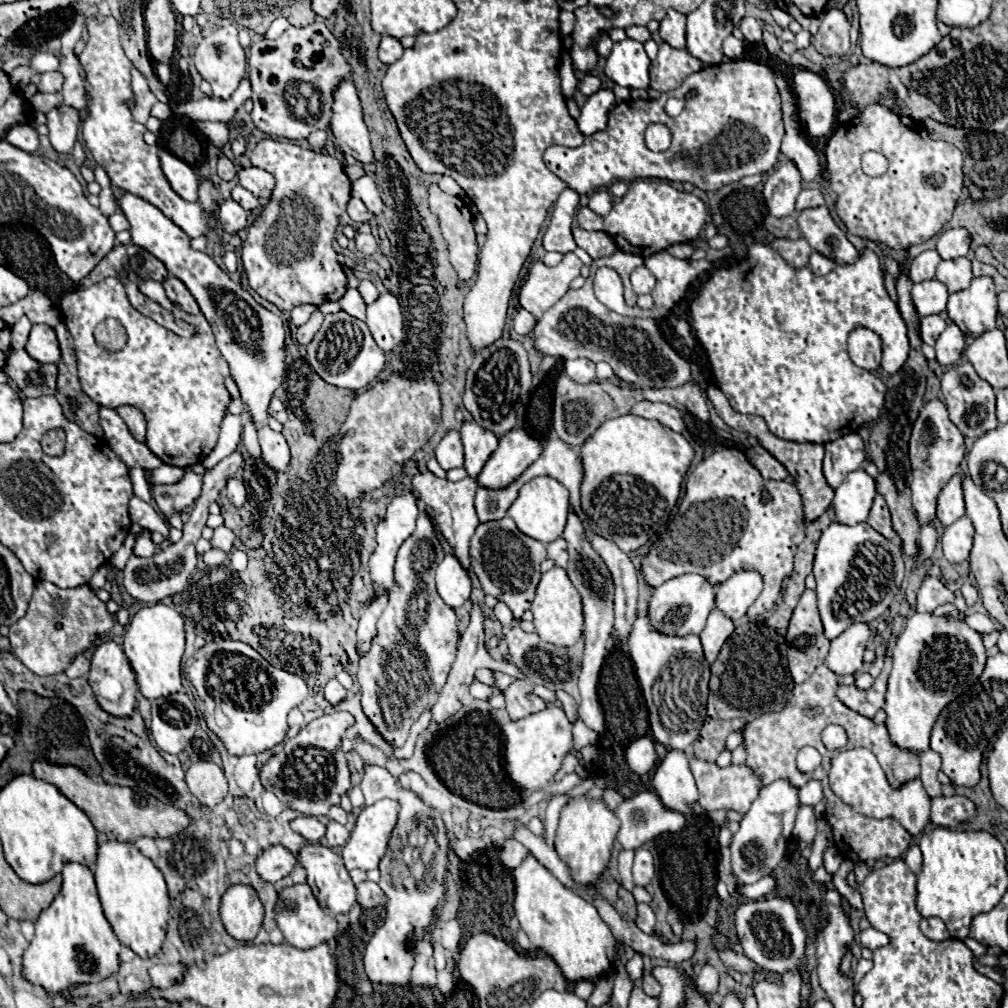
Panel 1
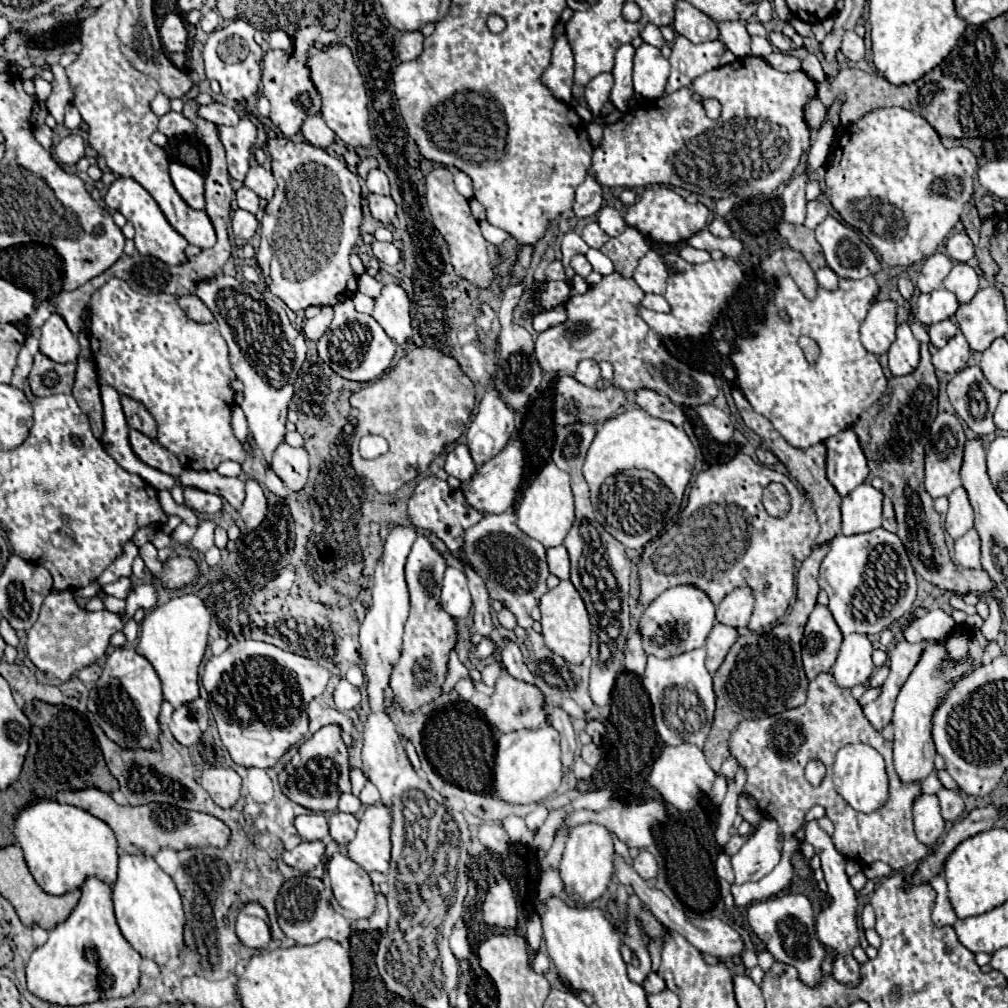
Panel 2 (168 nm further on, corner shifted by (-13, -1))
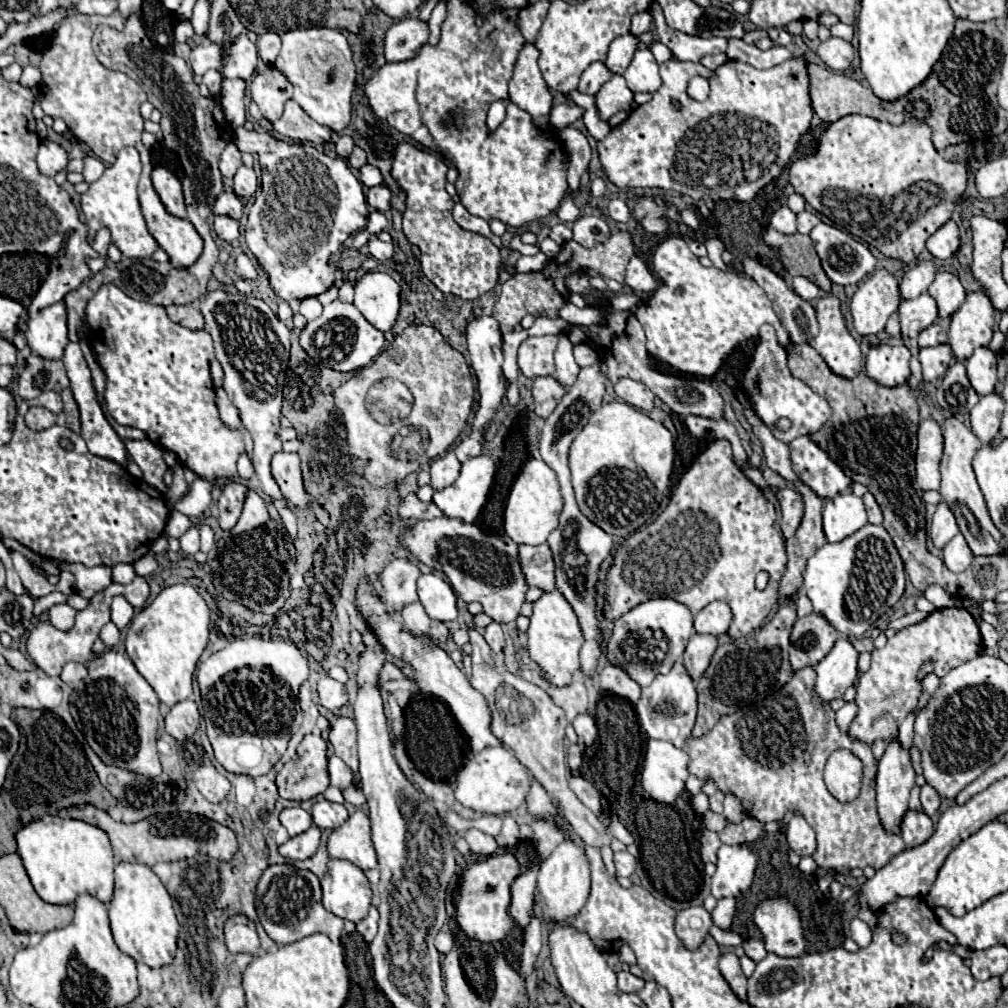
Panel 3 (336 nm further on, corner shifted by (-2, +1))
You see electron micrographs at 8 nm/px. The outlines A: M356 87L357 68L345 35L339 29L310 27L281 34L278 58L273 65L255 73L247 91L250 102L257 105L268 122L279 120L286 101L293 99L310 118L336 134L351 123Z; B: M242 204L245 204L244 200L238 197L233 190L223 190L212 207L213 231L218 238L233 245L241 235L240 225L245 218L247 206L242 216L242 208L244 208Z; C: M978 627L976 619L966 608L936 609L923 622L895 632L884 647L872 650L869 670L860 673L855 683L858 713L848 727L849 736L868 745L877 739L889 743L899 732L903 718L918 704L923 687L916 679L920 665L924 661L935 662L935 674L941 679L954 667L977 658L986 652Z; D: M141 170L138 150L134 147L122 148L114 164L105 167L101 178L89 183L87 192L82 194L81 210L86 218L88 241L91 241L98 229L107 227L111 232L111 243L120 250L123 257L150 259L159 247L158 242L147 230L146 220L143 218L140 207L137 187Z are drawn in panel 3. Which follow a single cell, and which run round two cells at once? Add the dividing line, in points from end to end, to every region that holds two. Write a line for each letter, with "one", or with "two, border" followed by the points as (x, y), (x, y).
A: two, border (274, 64), (293, 87), (293, 98)
B: two, border (213, 216), (215, 214), (224, 214), (241, 221)
C: one
D: one

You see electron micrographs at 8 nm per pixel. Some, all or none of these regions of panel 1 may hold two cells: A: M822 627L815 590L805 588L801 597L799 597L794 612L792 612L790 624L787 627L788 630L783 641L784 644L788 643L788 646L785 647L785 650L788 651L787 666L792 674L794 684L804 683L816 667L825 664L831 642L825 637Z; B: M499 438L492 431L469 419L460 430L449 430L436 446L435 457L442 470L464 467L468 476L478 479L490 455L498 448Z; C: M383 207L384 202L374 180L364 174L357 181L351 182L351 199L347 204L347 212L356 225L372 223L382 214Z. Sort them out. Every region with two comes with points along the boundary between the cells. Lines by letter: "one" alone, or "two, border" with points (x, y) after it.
A: one
B: two, border (459, 430), (463, 445), (463, 465)
C: two, border (351, 197), (359, 198), (374, 218)

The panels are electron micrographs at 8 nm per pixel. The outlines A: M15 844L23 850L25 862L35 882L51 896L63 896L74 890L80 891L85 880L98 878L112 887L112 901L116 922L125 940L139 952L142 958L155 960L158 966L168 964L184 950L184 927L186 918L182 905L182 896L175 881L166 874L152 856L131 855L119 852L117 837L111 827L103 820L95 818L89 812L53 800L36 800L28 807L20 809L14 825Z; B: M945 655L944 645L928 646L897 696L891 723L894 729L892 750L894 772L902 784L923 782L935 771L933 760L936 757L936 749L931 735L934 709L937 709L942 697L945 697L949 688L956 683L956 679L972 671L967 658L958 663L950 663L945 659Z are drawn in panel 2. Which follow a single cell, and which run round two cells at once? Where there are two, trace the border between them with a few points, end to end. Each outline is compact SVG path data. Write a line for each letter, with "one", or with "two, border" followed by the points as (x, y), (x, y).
A: two, border (119, 852), (117, 855), (117, 876), (114, 884), (111, 886)
B: one

